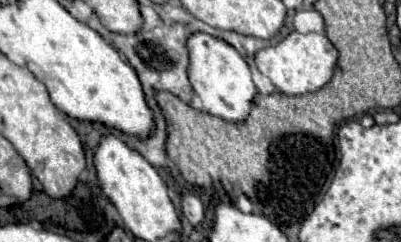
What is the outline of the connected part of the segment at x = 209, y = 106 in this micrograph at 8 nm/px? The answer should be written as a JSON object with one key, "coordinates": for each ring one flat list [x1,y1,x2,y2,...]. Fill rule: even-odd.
{"coordinates":[[206,32,190,34,186,48,190,50,188,78,194,92,202,98,204,110,210,112,212,116,226,118,228,122,244,122,244,118,250,112,250,102,258,92,252,82,252,72,248,62,238,54,234,46]]}

